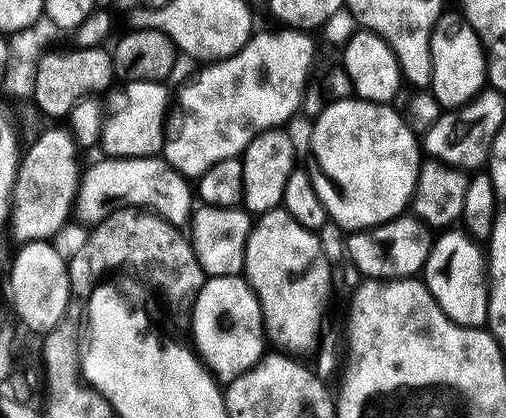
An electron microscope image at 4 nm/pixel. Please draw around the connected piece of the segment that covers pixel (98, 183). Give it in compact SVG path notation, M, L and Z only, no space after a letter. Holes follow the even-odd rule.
M100 157L97 163L83 168L76 189L74 219L78 224L101 223L111 211L121 206L151 209L176 227L183 228L191 220L194 210L194 191L189 180L177 173L162 157L118 159ZM193 199L193 203L192 203Z

